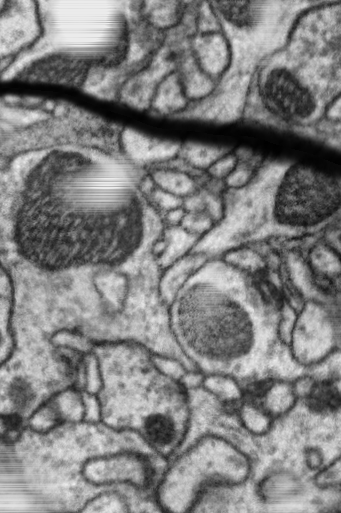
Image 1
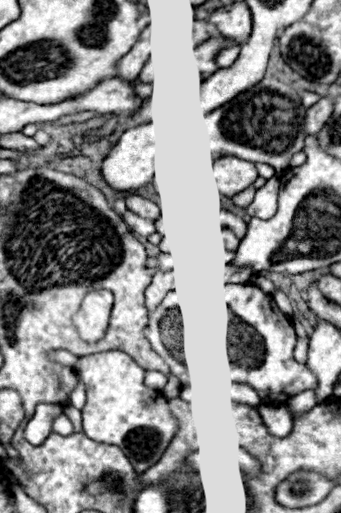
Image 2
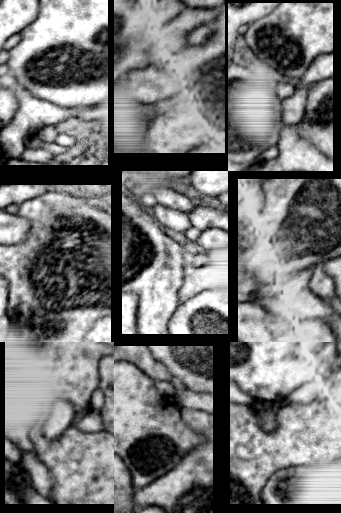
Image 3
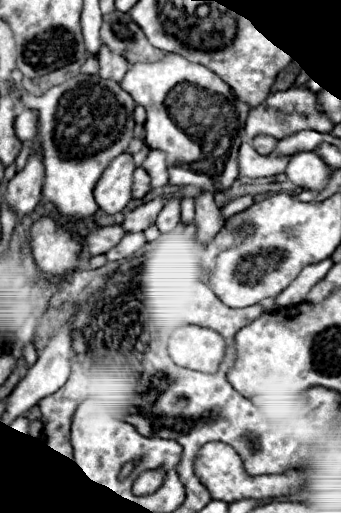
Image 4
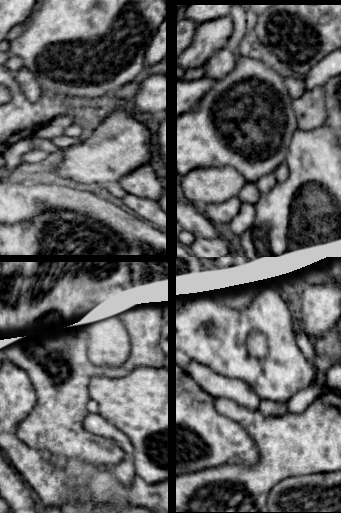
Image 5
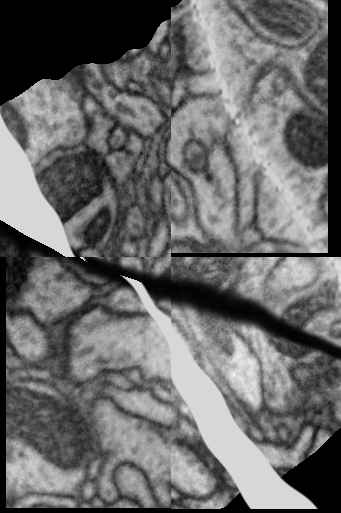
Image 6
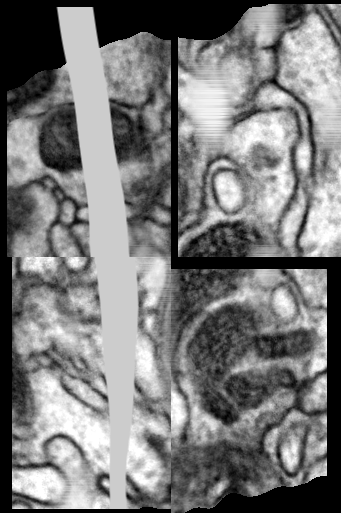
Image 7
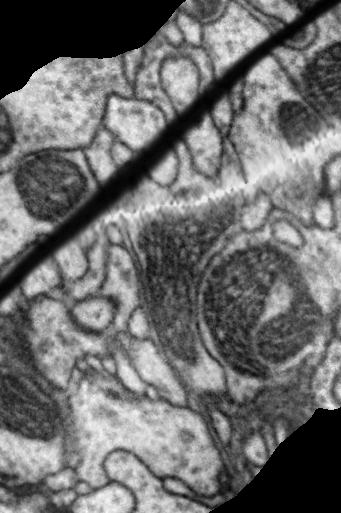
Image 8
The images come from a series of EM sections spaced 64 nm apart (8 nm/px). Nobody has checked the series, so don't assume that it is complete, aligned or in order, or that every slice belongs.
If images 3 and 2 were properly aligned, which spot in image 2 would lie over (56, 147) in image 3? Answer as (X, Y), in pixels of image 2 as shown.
(39, 146)

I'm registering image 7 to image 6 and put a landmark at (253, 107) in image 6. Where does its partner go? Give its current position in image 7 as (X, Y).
(336, 153)

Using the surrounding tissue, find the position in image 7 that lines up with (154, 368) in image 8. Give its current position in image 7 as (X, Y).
(147, 372)

